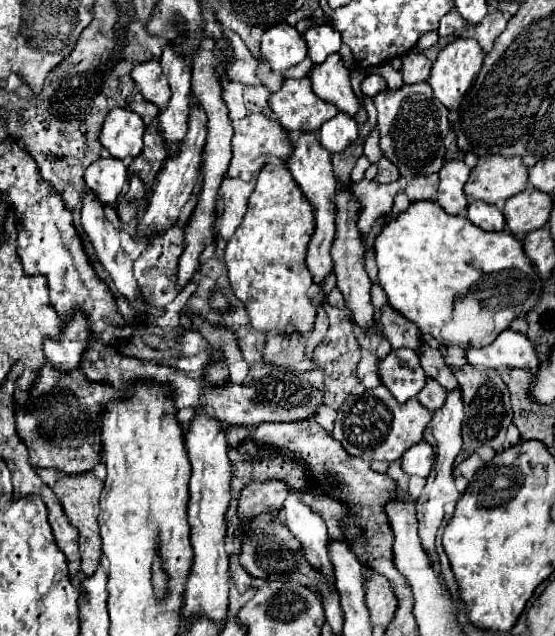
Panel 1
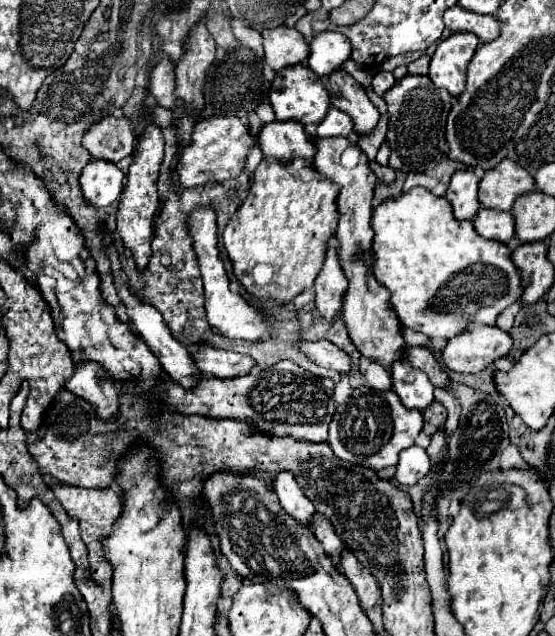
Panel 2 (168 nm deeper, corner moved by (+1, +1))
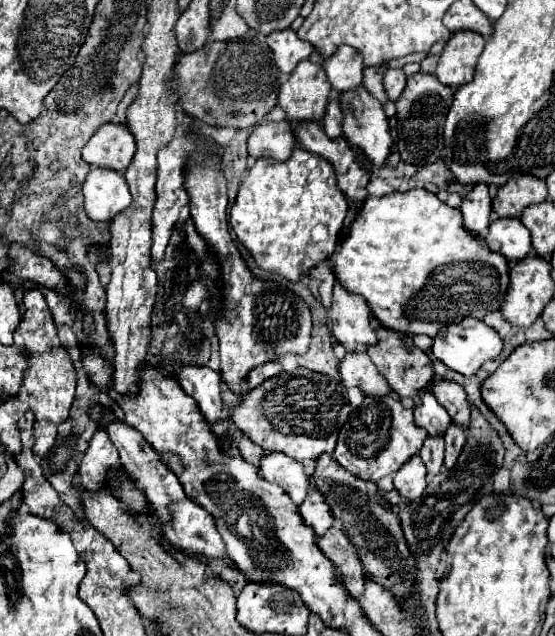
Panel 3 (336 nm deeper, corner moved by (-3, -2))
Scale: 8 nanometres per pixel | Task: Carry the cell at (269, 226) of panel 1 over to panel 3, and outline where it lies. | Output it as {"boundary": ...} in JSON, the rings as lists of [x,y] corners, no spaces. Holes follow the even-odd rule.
{"boundary":[[[295,149],[289,161],[283,163],[257,159],[241,181],[229,223],[237,241],[251,253],[259,269],[283,275],[287,281],[295,283],[317,263],[331,257],[345,215],[347,201],[337,187],[331,163],[315,159],[315,155],[305,149]]]}

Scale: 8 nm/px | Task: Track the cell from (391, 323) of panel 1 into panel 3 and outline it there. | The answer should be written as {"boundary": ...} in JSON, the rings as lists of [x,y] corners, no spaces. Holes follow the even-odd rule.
{"boundary":[[[433,379],[431,391],[437,397],[437,401],[447,409],[447,413],[451,413],[453,421],[457,421],[459,425],[467,425],[471,407],[469,407],[465,391],[459,383],[447,381],[447,379]]]}

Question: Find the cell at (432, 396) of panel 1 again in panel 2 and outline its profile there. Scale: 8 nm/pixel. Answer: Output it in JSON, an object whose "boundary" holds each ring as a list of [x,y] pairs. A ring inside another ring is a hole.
{"boundary":[[[433,402],[433,404],[423,412],[423,418],[425,418],[423,432],[431,438],[431,434],[435,434],[435,430],[439,430],[439,426],[443,426],[443,422],[445,422],[445,418],[447,418],[447,410],[445,410],[439,402]]]}

